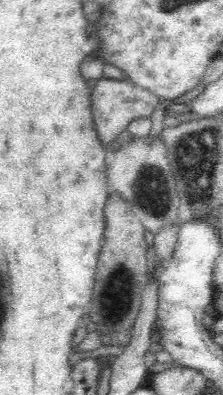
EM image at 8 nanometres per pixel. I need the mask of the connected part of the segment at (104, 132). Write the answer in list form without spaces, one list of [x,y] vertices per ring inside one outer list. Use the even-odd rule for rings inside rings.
[[[104,77],[96,81],[95,88],[90,92],[90,98],[95,131],[105,150],[110,149],[112,141],[120,133],[127,131],[130,121],[150,117],[163,100],[129,80],[119,81]]]

